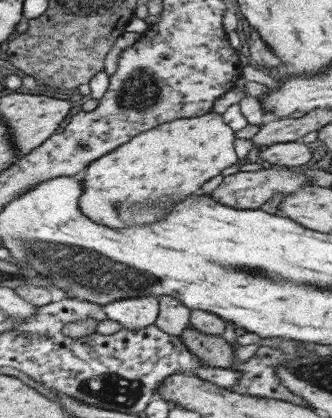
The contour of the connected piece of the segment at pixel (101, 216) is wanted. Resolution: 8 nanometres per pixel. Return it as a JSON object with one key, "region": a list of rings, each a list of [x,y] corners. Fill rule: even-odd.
{"region":[[[213,111],[200,117],[176,119],[143,132],[86,168],[82,179],[84,195],[79,201],[82,211],[90,219],[114,228],[125,228],[126,223],[154,223],[168,209],[152,209],[156,205],[152,201],[158,201],[158,195],[170,191],[174,195],[198,194],[204,182],[236,164],[238,157],[233,149],[236,135],[223,123],[221,115]]]}

